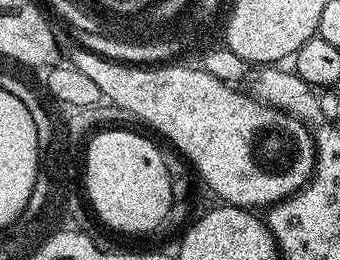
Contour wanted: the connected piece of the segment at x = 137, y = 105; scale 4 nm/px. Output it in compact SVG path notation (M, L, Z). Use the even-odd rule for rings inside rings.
M76 48L76 60L70 64L74 68L78 68L78 72L82 72L93 81L98 87L98 92L105 99L108 98L115 109L123 112L125 115L133 114L136 118L141 118L148 126L153 126L158 133L164 138L169 138L178 149L179 153L183 155L185 159L194 167L198 173L204 177L204 182L213 190L214 193L220 197L221 203L230 206L242 206L245 208L267 208L280 202L284 198L290 197L291 194L296 194L305 186L310 179L312 179L312 172L316 169L316 140L311 129L307 130L305 123L296 115L288 113L286 110L280 110L277 106L269 106L267 102L260 101L259 98L252 97L251 93L238 90L235 85L218 80L214 76L210 76L210 72L206 72L203 68L197 68L196 70L192 66L172 66L174 64L151 64L151 65L135 65L125 64L123 62L116 62L114 59L108 59L102 57L100 54L95 54L92 51L86 49Z

